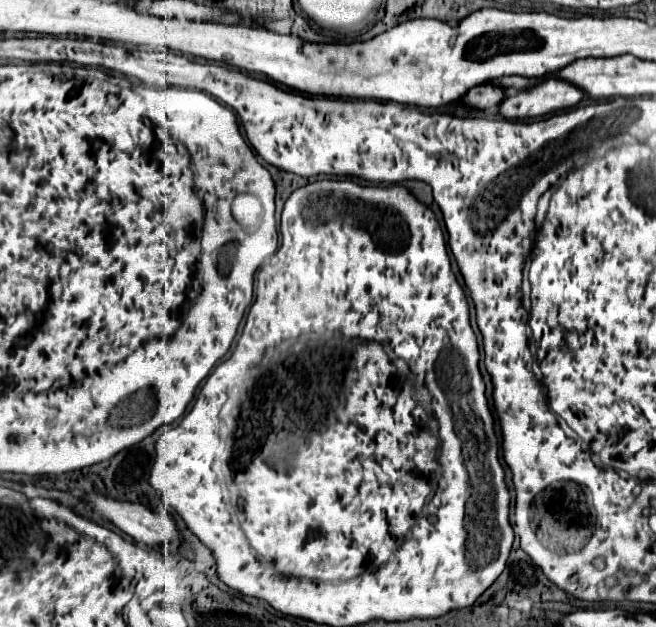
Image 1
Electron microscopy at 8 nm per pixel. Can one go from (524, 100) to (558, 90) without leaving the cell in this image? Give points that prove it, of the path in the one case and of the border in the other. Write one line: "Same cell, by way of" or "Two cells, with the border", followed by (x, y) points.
Same cell, by way of (540, 91)

